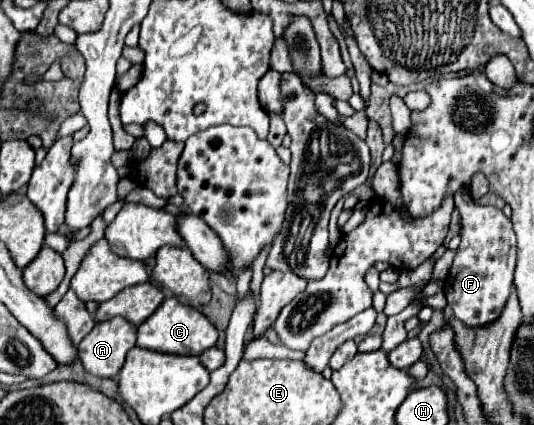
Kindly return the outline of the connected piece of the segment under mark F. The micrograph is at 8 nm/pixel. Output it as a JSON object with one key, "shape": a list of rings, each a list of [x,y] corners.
{"shape":[[[458,193],[454,201],[462,217],[462,241],[444,283],[444,295],[456,319],[464,321],[468,327],[478,327],[494,321],[510,295],[516,267],[516,233],[512,219],[506,217],[502,209],[492,205],[476,205],[474,201],[466,199],[466,193]]]}

